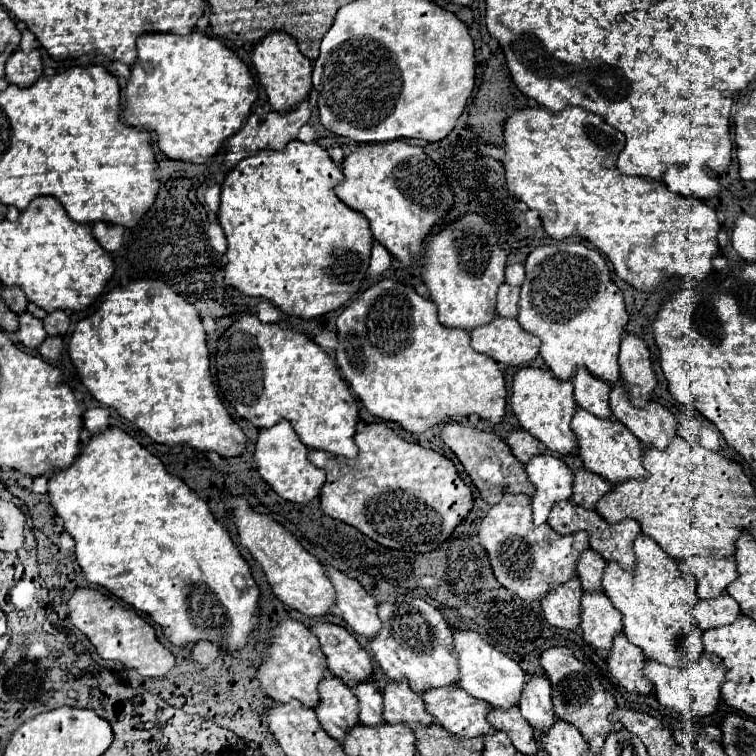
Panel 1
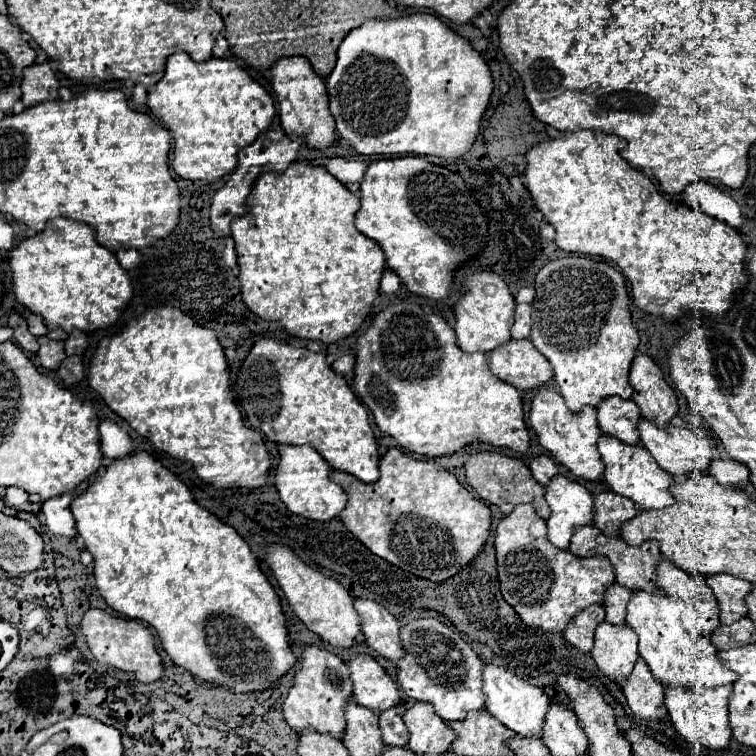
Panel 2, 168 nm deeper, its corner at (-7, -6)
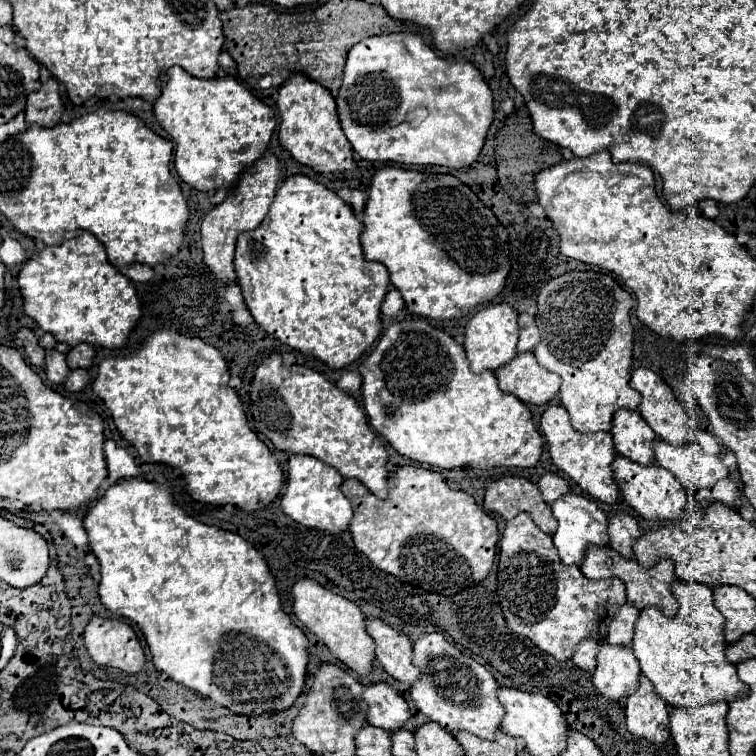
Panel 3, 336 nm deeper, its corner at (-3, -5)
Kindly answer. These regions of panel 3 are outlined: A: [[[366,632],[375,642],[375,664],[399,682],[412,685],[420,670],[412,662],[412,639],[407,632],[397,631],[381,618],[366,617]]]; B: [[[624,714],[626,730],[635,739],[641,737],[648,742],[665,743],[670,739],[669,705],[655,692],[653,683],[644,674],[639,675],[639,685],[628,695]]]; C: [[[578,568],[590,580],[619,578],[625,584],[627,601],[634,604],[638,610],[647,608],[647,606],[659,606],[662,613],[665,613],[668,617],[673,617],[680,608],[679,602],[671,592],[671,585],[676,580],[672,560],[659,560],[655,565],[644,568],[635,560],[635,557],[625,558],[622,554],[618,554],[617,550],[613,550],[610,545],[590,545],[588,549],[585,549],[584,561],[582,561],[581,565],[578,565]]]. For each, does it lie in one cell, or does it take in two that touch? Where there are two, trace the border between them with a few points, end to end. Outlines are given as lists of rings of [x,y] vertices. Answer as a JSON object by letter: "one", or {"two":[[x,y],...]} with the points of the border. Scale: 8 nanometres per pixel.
{"A":"one","B":"one","C":"one"}

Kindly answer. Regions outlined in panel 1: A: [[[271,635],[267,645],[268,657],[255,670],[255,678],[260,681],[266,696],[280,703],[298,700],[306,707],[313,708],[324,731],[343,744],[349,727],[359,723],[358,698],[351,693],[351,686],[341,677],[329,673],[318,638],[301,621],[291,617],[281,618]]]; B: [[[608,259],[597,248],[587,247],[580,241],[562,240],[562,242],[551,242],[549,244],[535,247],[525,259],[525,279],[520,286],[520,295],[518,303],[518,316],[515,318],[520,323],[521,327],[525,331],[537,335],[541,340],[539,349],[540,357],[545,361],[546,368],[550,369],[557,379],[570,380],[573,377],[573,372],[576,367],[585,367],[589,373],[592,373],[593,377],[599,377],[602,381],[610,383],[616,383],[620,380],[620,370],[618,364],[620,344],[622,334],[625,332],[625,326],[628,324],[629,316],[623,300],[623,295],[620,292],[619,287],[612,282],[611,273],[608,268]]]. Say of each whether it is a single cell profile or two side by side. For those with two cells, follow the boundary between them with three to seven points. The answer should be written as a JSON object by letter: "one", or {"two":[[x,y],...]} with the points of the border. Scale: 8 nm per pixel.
{"A":{"two":[[328,673],[317,684],[318,699],[317,703],[312,707]]},"B":"one"}

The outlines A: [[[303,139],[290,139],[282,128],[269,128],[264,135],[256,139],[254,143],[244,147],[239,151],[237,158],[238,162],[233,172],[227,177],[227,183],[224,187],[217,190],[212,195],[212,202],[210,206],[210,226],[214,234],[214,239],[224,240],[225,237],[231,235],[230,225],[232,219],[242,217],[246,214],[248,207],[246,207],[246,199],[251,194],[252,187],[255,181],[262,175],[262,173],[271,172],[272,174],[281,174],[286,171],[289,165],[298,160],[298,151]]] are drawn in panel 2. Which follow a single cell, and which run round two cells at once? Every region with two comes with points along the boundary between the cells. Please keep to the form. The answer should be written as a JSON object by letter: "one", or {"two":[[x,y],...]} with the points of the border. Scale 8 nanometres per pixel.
{"A":"one"}

